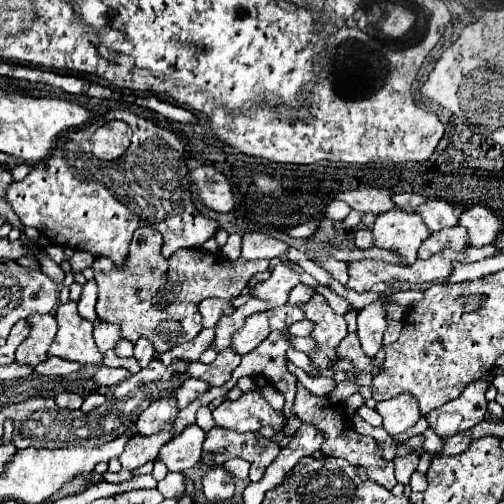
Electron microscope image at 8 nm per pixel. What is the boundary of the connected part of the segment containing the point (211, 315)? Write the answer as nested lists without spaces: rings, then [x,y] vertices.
[[[205,299],[199,305],[199,311],[203,315],[203,327],[215,327],[217,321],[223,315],[231,315],[235,311],[235,307],[227,299]]]

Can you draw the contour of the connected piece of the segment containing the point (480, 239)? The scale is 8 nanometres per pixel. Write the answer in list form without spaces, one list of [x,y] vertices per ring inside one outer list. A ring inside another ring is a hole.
[[[473,205],[463,211],[459,223],[469,231],[469,245],[473,247],[495,243],[497,235],[501,233],[501,221],[491,209],[483,205]]]

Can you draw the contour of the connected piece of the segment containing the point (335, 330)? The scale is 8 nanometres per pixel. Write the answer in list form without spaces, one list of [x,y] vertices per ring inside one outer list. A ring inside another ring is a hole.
[[[315,293],[305,305],[303,305],[303,311],[307,315],[307,319],[311,319],[315,323],[315,329],[313,329],[313,337],[317,339],[319,343],[319,349],[311,355],[313,363],[317,367],[329,367],[329,363],[333,359],[337,359],[335,355],[335,347],[339,345],[339,341],[347,335],[347,323],[341,315],[337,315],[327,299],[319,293]]]

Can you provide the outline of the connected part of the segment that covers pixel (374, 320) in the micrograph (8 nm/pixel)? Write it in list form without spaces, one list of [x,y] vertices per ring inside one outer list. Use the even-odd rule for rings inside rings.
[[[387,283],[387,289],[381,293],[381,299],[373,301],[359,313],[359,327],[357,327],[357,337],[363,345],[363,351],[367,355],[377,355],[383,335],[387,331],[387,305],[391,303],[391,297],[401,291],[399,283]]]

